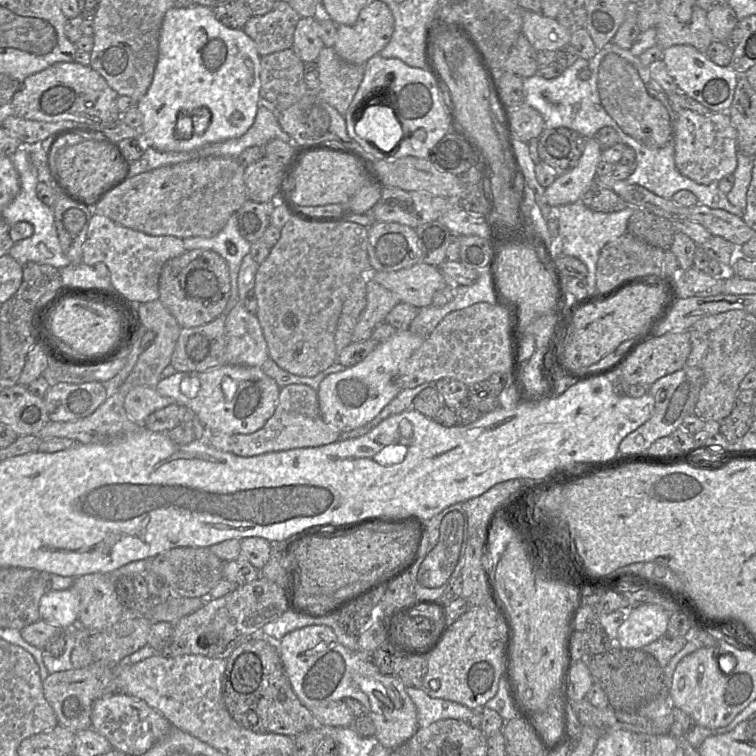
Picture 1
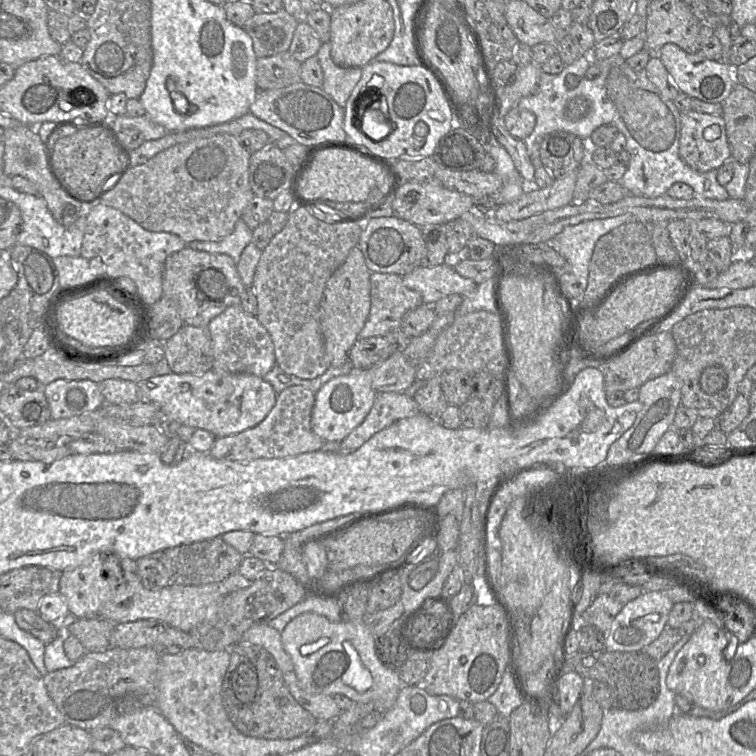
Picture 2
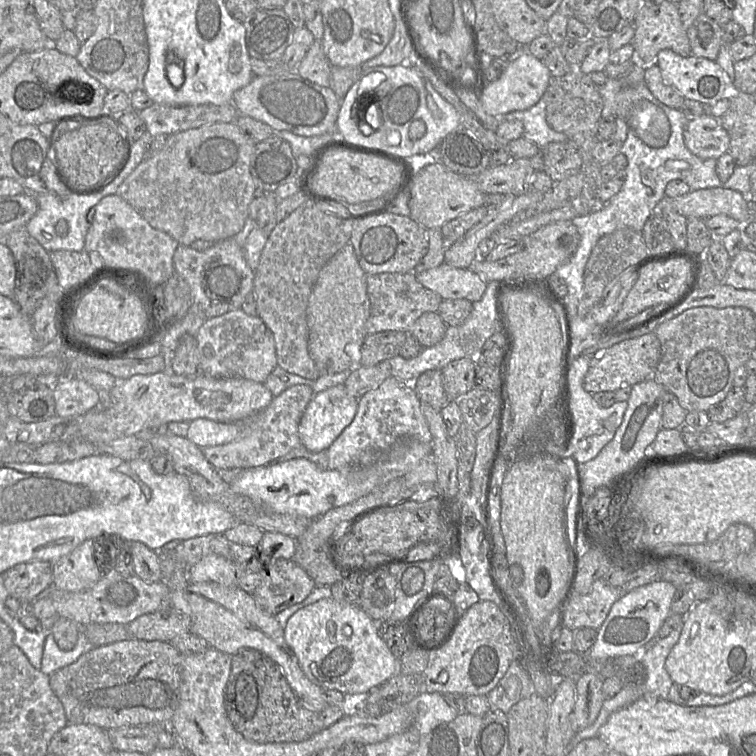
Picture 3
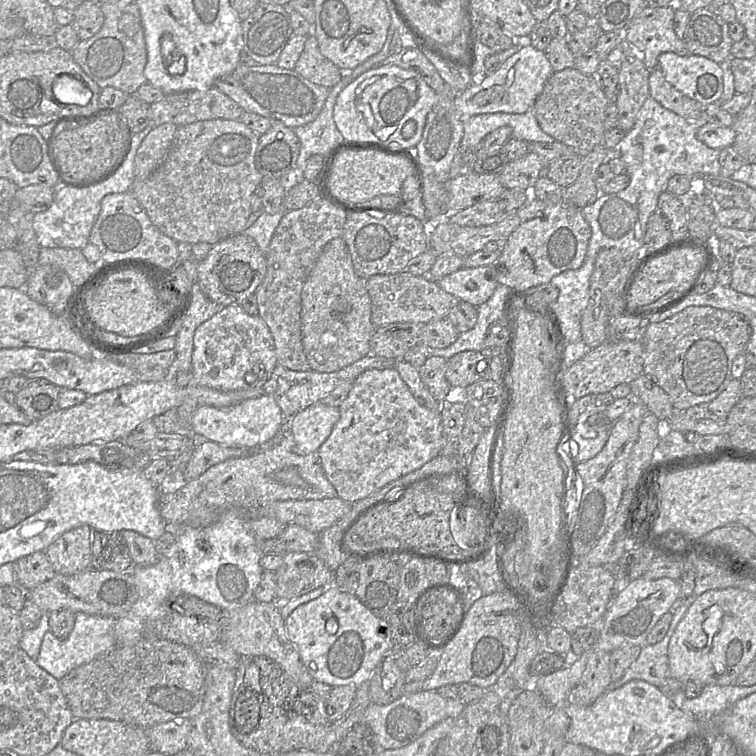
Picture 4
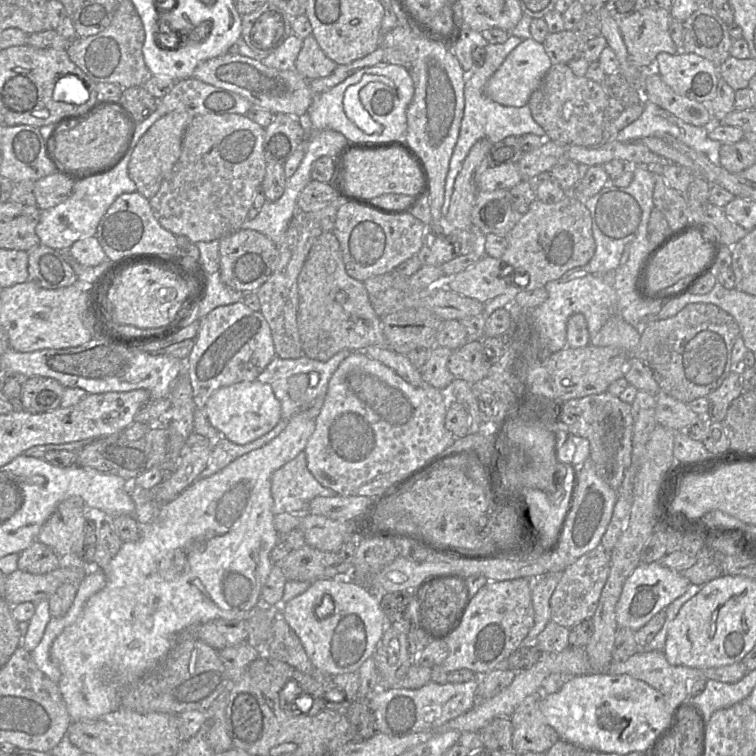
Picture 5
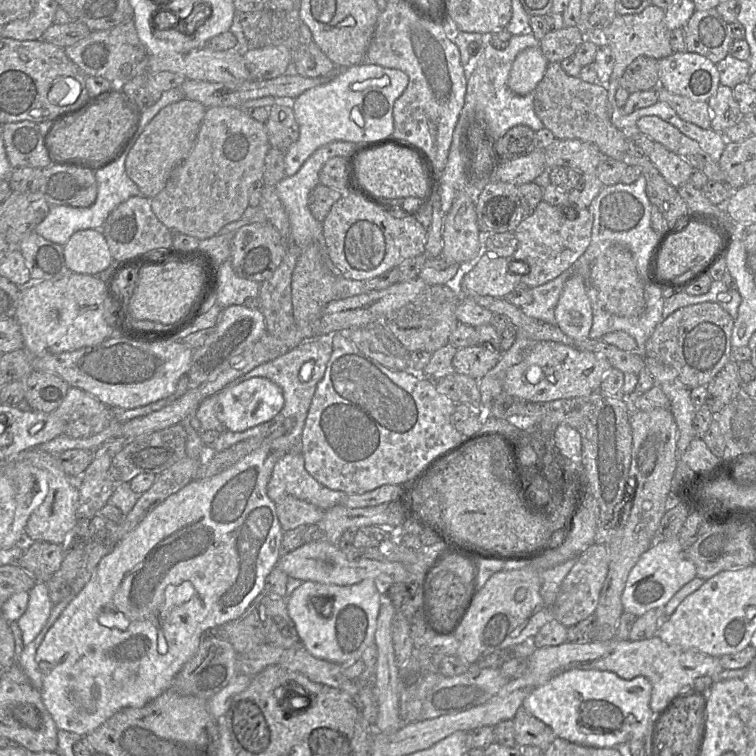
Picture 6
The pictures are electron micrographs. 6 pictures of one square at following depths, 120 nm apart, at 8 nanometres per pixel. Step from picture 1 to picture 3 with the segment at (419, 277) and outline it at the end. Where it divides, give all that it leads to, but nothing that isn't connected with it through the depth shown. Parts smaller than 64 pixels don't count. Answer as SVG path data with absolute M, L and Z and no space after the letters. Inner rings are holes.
M445 263L416 274L417 281L437 293L443 300L479 301L487 284L470 269L455 268Z

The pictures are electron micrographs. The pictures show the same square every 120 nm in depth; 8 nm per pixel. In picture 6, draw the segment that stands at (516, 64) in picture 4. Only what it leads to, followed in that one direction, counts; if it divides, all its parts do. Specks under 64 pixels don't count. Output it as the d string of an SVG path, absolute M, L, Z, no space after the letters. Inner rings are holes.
M539 47L521 51L512 63L507 80L509 89L518 95L533 92L545 73L547 63Z

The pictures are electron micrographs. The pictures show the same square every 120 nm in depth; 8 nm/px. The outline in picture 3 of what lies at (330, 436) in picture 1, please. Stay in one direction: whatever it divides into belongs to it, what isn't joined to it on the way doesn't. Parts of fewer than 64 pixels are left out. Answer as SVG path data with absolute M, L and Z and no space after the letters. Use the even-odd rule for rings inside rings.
M294 385L286 389L259 413L248 436L227 444L203 448L205 458L218 471L244 470L275 462L301 445L299 423L313 396L312 388L307 385Z

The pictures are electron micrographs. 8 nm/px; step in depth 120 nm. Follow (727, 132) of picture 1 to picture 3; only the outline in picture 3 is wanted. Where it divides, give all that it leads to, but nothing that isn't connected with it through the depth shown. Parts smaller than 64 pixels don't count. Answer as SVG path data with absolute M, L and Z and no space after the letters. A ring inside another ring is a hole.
M709 115L689 120L683 132L686 148L701 159L715 159L729 151L730 136L719 119Z

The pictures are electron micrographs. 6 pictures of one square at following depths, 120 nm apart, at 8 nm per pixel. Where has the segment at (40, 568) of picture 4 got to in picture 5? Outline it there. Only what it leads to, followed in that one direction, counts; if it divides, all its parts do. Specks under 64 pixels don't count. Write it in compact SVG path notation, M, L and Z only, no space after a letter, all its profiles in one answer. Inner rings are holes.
M39 540L21 552L18 559L18 569L32 574L47 574L60 566L61 557Z

